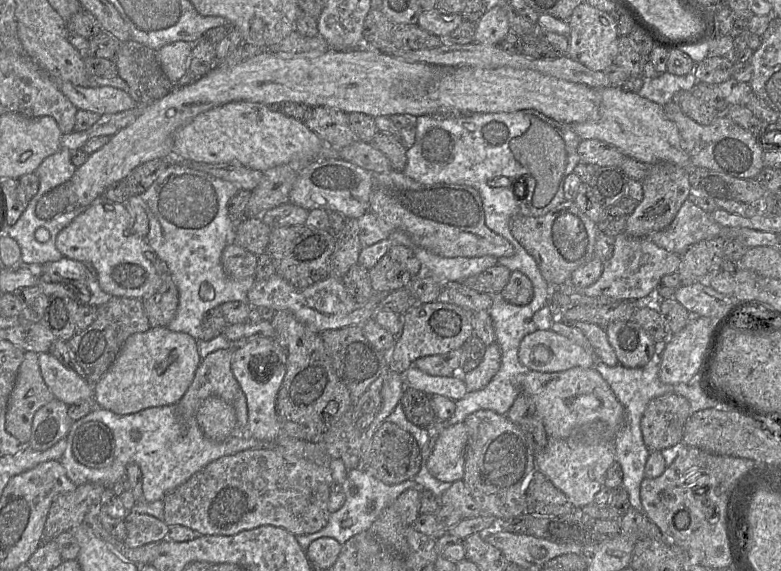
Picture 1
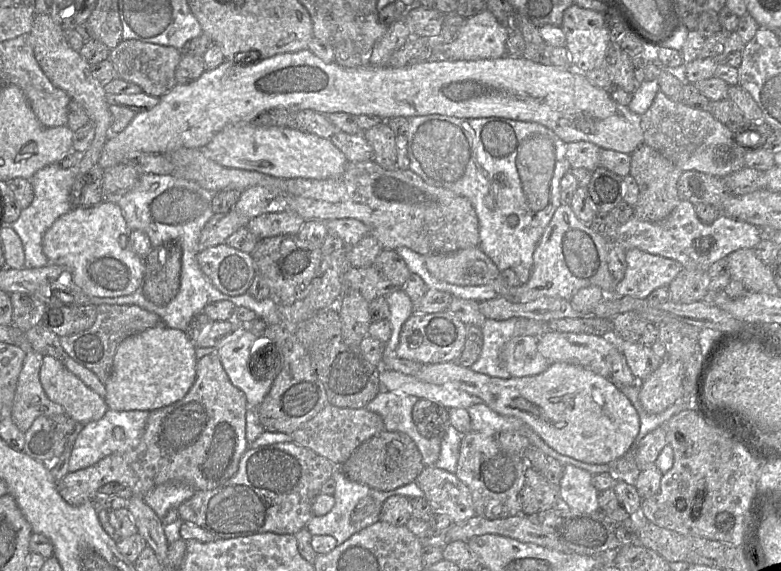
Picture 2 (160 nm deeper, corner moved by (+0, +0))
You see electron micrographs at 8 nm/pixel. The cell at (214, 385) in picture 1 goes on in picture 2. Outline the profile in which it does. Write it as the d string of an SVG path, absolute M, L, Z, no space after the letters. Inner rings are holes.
M217 353L205 355L197 360L195 381L187 394L173 404L149 412L144 433L136 447L106 456L90 467L67 473L57 482L57 491L69 505L78 506L94 501L99 489L109 482L127 485L132 495L140 497L165 483L189 485L196 491L215 489L237 472L239 461L248 450L246 409L244 393L230 382Z

